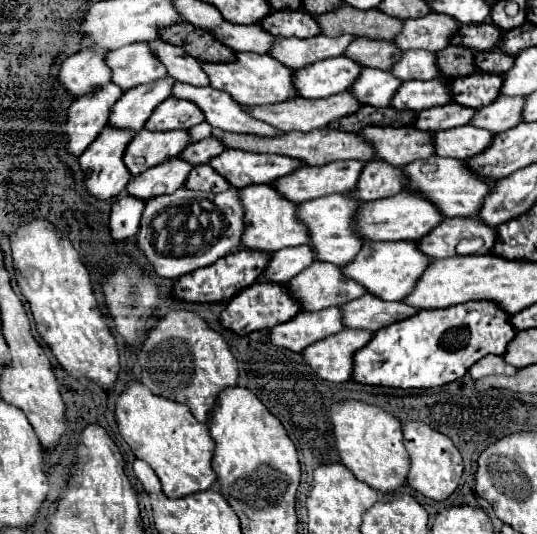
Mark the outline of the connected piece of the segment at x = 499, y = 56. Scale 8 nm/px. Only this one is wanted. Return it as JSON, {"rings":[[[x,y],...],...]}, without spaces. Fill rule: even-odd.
{"rings":[[[487,50],[487,52],[475,52],[475,66],[481,72],[489,72],[489,74],[505,74],[511,66],[513,66],[515,58],[501,52],[501,50]]]}

